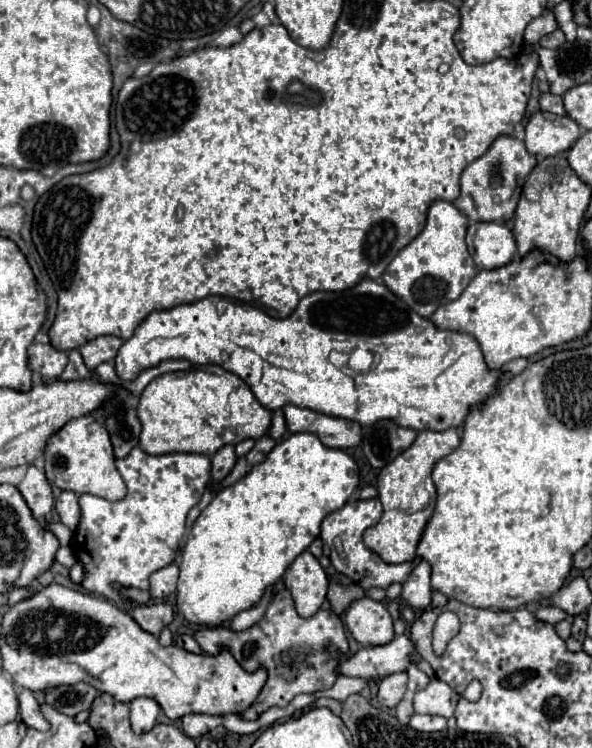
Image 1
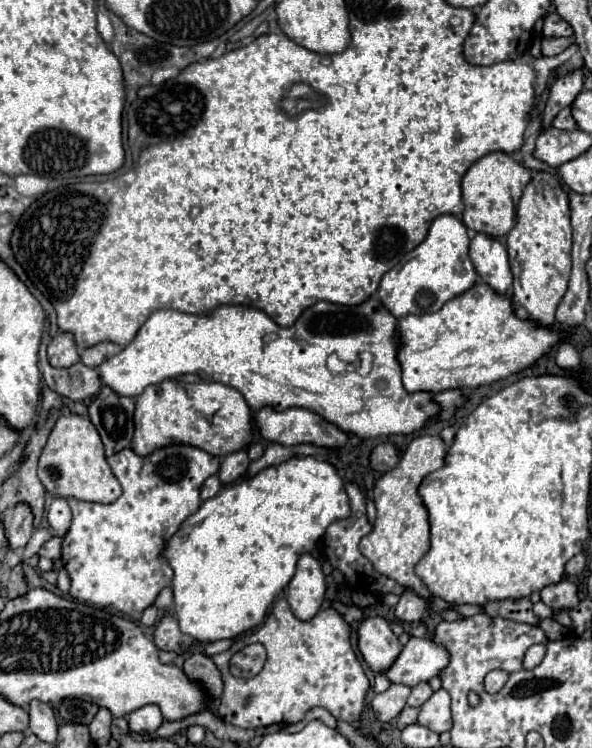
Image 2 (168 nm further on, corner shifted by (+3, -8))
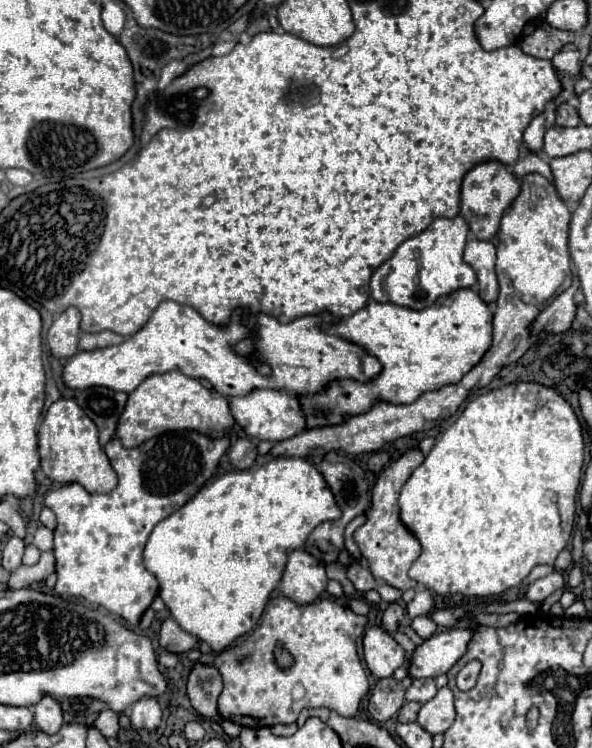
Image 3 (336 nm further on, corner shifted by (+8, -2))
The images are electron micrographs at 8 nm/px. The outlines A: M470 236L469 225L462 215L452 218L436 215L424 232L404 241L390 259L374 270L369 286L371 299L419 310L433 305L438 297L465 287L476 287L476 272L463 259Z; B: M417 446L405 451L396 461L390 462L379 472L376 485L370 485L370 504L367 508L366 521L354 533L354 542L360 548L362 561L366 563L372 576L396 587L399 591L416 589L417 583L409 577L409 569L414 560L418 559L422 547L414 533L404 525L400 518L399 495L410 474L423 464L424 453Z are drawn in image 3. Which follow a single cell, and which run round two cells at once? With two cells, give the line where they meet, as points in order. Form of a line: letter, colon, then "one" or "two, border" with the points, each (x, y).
A: one
B: one

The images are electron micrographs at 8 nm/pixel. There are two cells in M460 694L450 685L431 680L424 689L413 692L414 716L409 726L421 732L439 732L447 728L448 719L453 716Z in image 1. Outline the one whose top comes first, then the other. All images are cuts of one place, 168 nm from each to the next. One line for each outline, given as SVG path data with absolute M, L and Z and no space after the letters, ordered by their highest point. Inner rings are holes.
M431 680L424 689L413 692L412 703L415 714L439 715L449 719L453 716L460 694L450 685Z
M414 714L409 726L421 732L439 732L447 728L448 719L439 715Z

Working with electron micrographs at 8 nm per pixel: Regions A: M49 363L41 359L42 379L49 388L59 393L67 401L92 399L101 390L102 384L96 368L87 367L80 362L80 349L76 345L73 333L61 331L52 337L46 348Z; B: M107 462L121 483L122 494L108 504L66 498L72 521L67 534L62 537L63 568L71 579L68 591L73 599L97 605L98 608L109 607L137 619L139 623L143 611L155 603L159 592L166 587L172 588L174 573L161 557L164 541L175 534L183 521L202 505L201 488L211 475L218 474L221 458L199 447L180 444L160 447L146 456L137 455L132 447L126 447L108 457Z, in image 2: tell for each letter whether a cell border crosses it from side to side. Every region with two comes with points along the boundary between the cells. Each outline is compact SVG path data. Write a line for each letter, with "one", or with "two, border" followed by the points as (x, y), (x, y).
A: two, border (79, 362), (77, 361), (66, 367), (57, 367), (48, 363)
B: one

